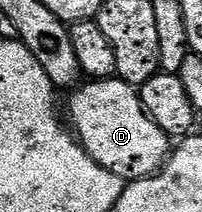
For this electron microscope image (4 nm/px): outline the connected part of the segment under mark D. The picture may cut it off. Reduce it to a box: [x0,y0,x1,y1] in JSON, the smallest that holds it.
[69,79,172,183]

